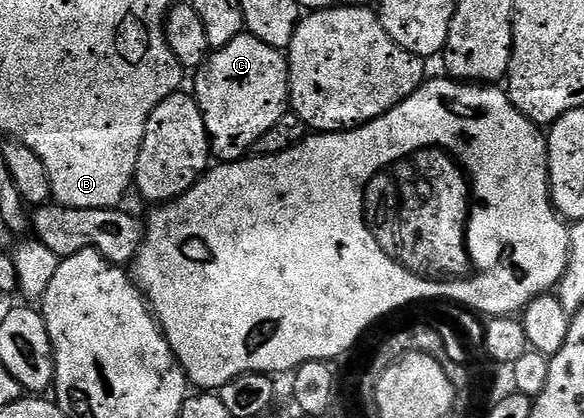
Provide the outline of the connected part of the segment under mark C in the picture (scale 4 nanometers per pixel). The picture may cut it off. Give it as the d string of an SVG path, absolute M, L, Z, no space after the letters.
M246 32L238 34L233 40L229 40L229 44L225 44L221 49L214 51L214 53L208 57L207 61L204 62L198 70L194 71L193 78L195 78L193 93L203 113L207 135L211 141L211 153L216 159L222 160L223 162L234 162L242 159L244 155L254 147L255 142L261 140L261 136L265 136L265 132L269 132L269 128L273 128L273 124L277 124L277 120L281 120L283 114L288 113L289 79L287 77L287 59L284 51L273 49L269 44L265 44L261 40L254 38L252 34Z

